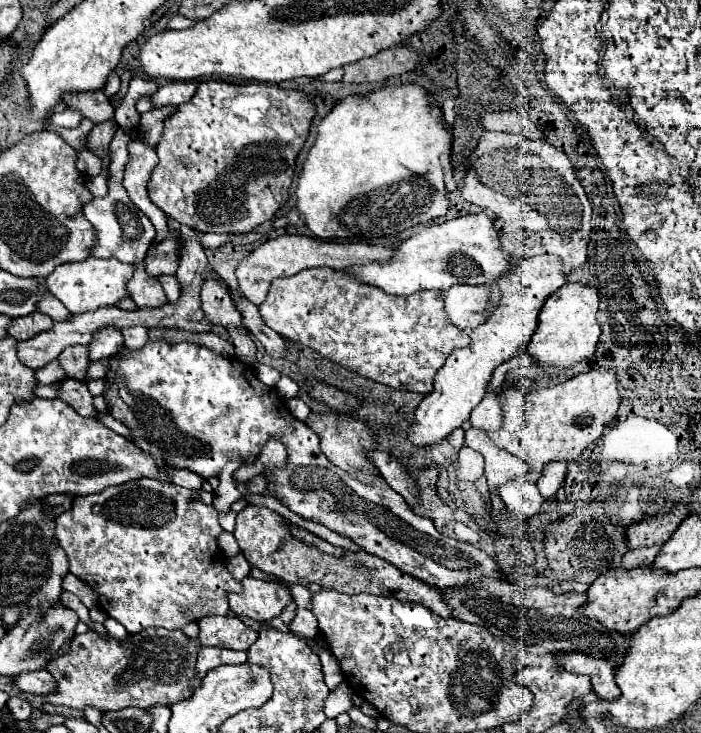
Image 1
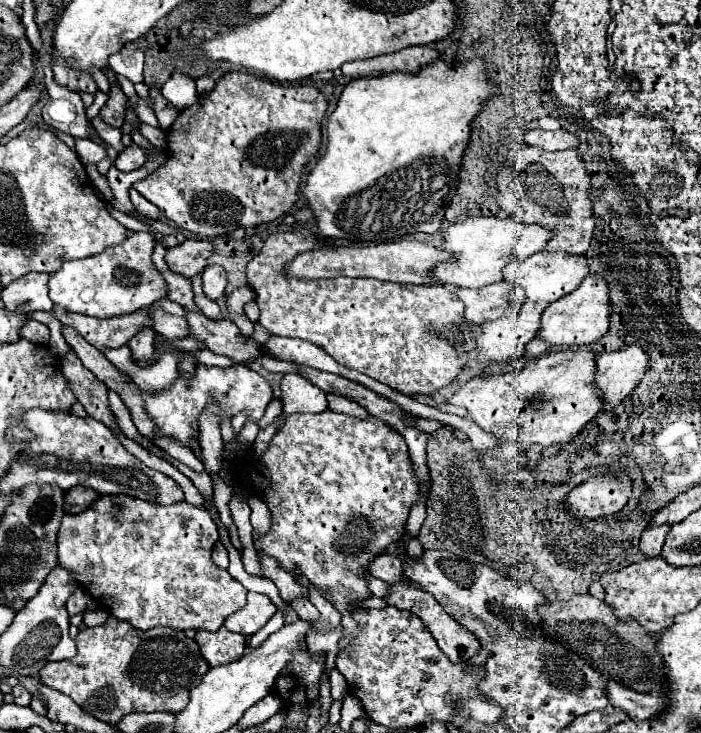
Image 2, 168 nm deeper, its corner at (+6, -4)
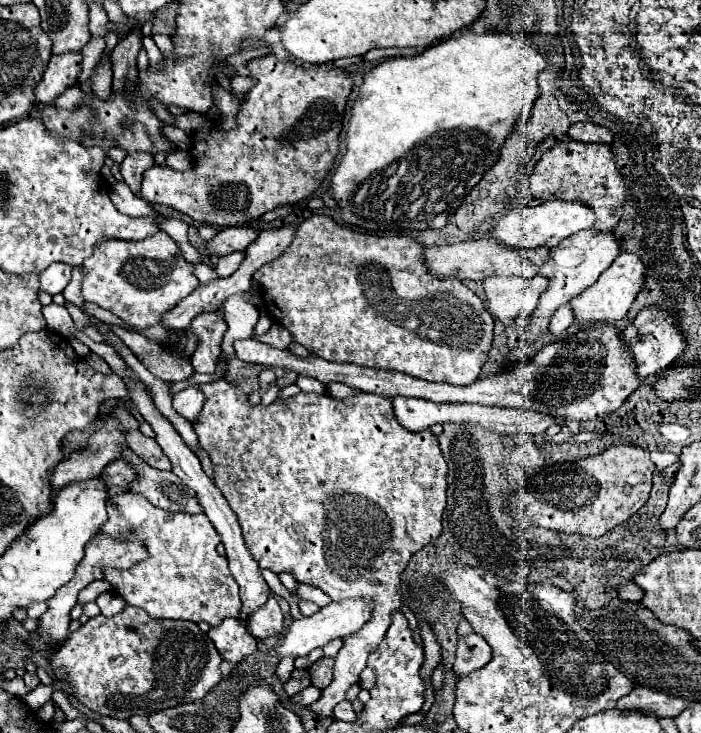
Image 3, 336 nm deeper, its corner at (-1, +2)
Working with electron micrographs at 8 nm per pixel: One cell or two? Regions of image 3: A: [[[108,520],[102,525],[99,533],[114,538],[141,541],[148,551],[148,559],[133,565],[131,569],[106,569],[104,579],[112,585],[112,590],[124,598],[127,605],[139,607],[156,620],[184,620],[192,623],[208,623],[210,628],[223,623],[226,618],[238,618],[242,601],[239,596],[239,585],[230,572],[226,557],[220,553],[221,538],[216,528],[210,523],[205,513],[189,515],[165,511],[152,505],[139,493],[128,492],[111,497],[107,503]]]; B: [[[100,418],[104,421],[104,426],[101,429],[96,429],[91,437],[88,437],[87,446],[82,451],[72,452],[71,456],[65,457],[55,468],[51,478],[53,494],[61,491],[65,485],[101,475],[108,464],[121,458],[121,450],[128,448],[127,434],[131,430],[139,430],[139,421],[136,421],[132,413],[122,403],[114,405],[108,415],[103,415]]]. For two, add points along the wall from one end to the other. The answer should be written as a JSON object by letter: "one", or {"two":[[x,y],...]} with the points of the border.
{"A":"one","B":"one"}

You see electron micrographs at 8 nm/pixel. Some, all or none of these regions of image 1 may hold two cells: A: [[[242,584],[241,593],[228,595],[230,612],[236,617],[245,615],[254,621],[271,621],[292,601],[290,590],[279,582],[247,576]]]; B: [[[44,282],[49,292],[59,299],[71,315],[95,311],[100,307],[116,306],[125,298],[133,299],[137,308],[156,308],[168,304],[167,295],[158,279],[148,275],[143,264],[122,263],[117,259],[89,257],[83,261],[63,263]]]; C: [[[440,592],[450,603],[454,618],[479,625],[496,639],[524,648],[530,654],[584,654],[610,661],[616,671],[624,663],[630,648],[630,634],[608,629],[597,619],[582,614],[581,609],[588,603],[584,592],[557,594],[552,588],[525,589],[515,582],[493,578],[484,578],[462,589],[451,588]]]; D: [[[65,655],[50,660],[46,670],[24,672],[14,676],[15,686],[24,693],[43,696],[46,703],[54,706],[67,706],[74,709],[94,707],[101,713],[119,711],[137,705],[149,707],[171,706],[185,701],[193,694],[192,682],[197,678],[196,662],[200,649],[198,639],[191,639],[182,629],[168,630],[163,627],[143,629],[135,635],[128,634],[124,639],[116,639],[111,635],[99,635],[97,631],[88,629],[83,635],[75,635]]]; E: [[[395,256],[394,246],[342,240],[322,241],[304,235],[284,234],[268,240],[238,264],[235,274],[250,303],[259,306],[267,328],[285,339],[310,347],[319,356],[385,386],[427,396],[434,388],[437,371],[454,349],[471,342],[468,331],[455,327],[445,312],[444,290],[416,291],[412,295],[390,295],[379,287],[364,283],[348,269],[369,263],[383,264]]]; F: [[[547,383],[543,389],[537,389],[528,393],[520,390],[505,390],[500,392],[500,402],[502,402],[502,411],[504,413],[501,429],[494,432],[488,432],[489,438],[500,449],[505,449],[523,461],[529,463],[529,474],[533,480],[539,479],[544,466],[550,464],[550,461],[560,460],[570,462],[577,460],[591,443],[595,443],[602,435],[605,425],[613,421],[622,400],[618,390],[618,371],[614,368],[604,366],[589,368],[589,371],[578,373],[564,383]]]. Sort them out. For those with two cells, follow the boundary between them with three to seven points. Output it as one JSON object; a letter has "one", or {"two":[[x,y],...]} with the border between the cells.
{"A":"one","B":{"two":[[136,264],[132,276],[126,283],[126,289],[130,297]]},"C":"one","D":{"two":[[46,670],[54,678],[57,687],[52,693],[43,696]]},"E":{"two":[[347,270],[311,267],[290,276],[277,277],[270,283],[260,306]]},"F":"one"}

